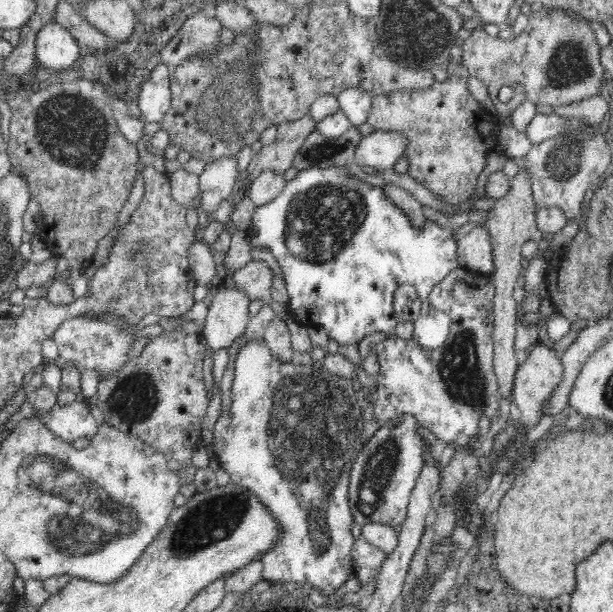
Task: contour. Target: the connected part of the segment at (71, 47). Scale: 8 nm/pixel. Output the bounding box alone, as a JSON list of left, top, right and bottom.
[34,22,80,76]

